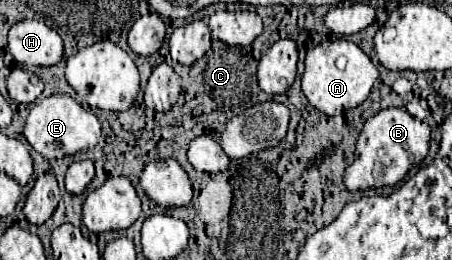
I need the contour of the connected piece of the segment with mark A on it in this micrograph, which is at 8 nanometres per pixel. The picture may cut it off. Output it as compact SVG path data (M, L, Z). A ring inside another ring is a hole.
M325 40L305 56L305 72L301 76L301 88L311 106L319 112L333 116L339 110L349 110L369 96L379 72L371 58L353 42L347 40Z

